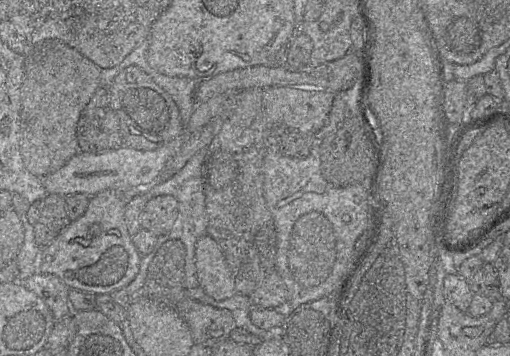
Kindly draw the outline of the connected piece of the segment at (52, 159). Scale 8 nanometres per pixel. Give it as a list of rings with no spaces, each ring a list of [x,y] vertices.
[[[59,39],[44,40],[25,57],[21,87],[21,155],[29,172],[42,178],[63,167],[79,149],[77,125],[82,111],[101,87],[101,68]]]

